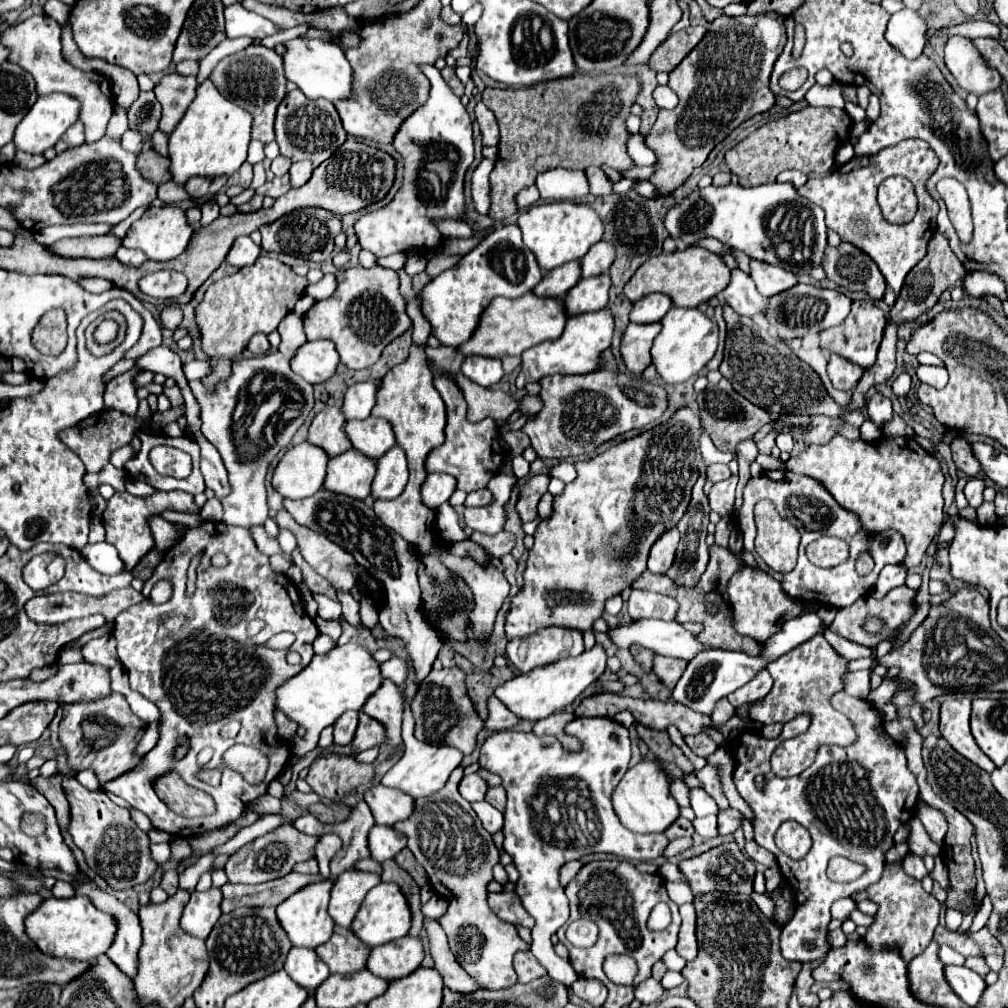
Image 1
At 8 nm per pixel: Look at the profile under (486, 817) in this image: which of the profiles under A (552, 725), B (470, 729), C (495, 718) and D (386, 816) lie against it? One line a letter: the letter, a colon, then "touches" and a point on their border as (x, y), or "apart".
A: apart
B: apart
C: apart
D: apart

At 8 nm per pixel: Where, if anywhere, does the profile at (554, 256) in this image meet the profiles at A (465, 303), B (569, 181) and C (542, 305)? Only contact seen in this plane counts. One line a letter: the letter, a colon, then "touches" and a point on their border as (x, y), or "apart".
A: touches (529, 248)
B: touches (561, 200)
C: apart

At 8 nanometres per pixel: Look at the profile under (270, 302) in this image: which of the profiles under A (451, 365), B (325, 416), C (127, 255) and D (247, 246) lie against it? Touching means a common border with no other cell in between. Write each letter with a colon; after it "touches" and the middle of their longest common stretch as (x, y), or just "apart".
A: apart
B: apart
C: apart
D: touches (250, 264)

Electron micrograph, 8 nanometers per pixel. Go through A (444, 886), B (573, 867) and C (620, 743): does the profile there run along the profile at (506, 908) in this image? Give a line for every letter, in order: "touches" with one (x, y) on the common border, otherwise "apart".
A: touches (496, 914)
B: apart
C: touches (525, 909)

